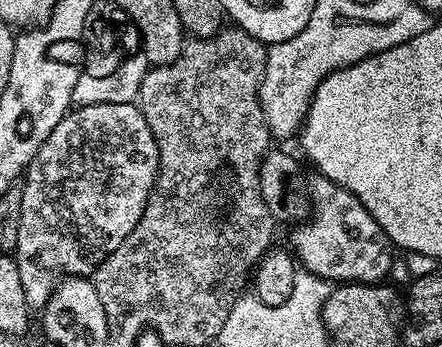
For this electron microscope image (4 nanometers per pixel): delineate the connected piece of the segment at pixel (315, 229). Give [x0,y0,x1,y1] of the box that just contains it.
[291,175,393,283]

